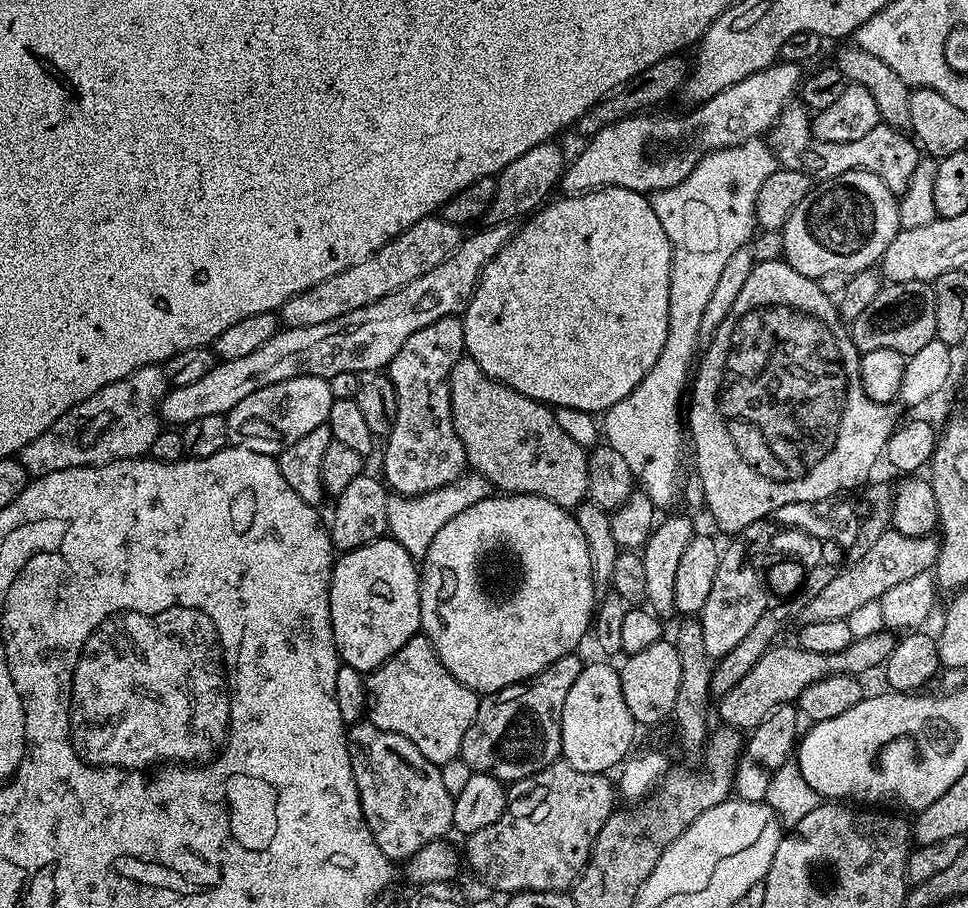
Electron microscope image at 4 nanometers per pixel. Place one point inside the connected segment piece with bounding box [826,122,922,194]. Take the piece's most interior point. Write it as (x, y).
(890, 153)

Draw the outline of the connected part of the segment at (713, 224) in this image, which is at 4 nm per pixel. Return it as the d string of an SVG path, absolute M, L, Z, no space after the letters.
M757 138L733 148L723 148L710 153L698 162L698 166L694 166L692 173L681 184L651 193L654 214L658 214L658 222L662 222L662 230L666 230L666 238L672 243L666 346L662 346L658 362L650 366L646 378L642 378L642 382L634 386L632 393L622 398L622 402L614 402L614 406L610 406L608 411L603 413L602 436L610 447L618 450L618 454L622 454L622 459L630 466L639 491L645 492L657 509L664 510L664 507L680 492L680 455L683 454L684 448L686 452L686 436L682 429L682 401L685 399L690 373L693 371L694 361L702 344L700 339L702 314L706 314L710 294L714 294L714 286L718 286L718 278L726 267L726 262L734 255L734 250L745 247L753 239L758 228L756 223L758 190L762 190L762 182L766 182L766 178L770 178L770 174L774 174L777 167L778 161L775 155L766 150L763 139Z

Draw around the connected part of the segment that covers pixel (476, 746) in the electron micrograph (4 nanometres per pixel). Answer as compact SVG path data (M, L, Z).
M563 656L525 683L487 693L474 722L470 722L470 730L466 730L466 738L462 738L459 759L466 761L473 772L485 772L505 782L526 780L557 763L562 756L562 706L566 706L566 694L570 694L570 686L585 666L578 657Z

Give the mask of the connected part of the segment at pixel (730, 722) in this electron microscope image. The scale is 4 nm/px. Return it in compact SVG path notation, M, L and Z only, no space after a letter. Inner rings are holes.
M883 630L869 637L858 637L853 639L852 645L838 654L814 654L810 650L799 646L793 648L780 648L773 646L769 648L754 666L750 666L746 678L742 678L726 695L719 697L720 716L729 728L751 730L757 728L782 704L792 704L799 701L802 690L814 682L818 682L827 676L855 676L860 672L868 672L871 668L879 669L890 658L894 650L897 637L891 631Z

